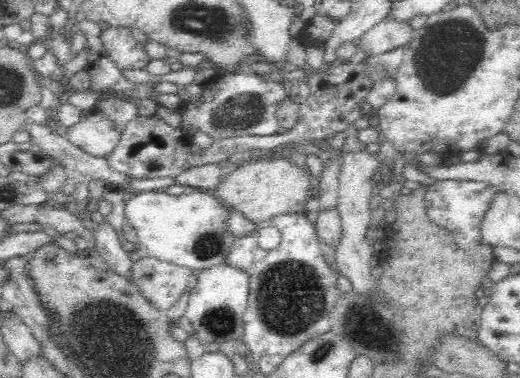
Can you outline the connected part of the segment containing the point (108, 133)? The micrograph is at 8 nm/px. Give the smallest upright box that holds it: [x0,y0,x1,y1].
[67,109,124,157]

